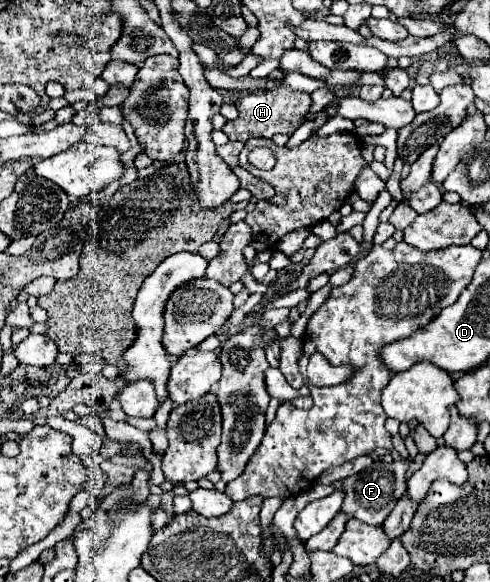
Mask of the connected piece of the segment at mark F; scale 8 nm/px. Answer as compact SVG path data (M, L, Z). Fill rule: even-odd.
M376 461L374 465L370 465L368 469L346 477L342 481L342 491L344 491L344 503L342 503L342 511L348 517L356 517L368 525L382 525L386 515L394 509L396 501L402 497L402 493L406 491L406 469L408 469L408 461L392 461L392 463L380 463Z

